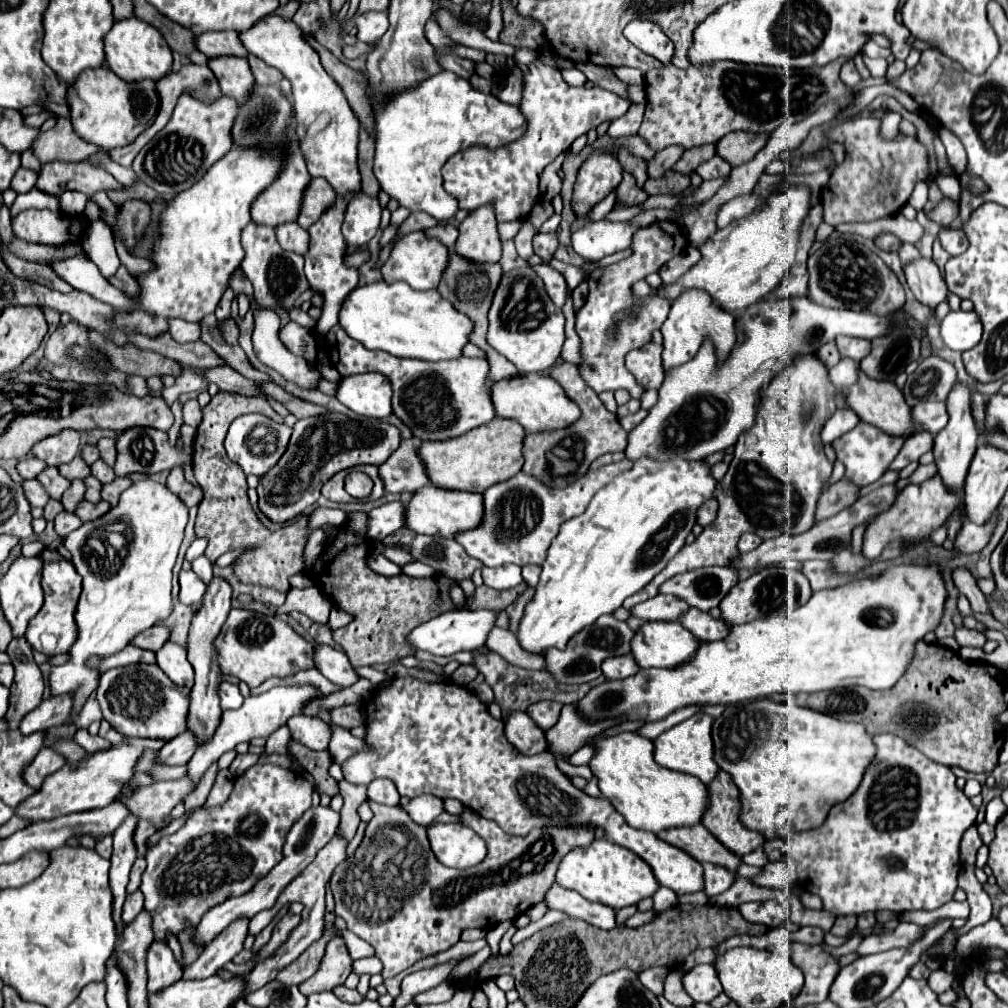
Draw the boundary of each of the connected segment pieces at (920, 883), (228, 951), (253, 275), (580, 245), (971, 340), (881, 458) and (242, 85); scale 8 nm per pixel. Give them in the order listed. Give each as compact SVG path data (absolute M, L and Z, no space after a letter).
M875 735L877 757L867 769L859 789L841 805L835 805L823 827L795 833L789 853L797 861L799 883L821 897L823 909L833 915L861 915L867 911L933 911L953 899L961 871L959 843L963 833L975 825L977 809L957 789L949 767L939 765L895 735Z
M235 921L235 925L229 925L215 941L211 941L211 945L201 951L195 963L183 969L183 979L205 979L215 975L217 969L229 963L243 949L247 925L249 921Z
M249 223L243 229L243 247L245 247L245 259L241 263L241 269L245 277L253 283L255 299L265 307L289 307L303 291L309 289L307 277L303 273L303 257L291 251L285 251L279 247L275 229L267 225Z
M607 219L595 221L583 229L577 229L571 237L573 249L589 263L597 263L603 257L623 251L631 245L633 235L639 231L639 225L631 223L613 223Z
M949 311L941 323L941 337L953 351L973 349L981 341L981 321L975 311Z
M859 423L855 429L851 429L849 433L841 435L839 439L835 439L831 445L835 449L837 459L845 465L845 479L855 483L857 487L869 485L873 481L877 481L891 465L891 461L895 459L895 455L899 453L899 449L903 447L907 435L903 437L895 437L895 435L887 435L883 433L879 427L869 425L869 423Z
M223 55L223 57L209 59L207 65L215 73L221 93L227 97L233 97L241 105L247 99L247 95L251 93L251 85L255 85L247 59Z

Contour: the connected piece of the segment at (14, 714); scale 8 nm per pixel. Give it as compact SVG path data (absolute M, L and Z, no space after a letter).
M25 639L11 641L5 653L11 657L15 667L15 681L11 685L9 711L5 713L9 731L13 731L19 727L21 719L41 703L45 681L33 659L33 649L31 645L25 643Z

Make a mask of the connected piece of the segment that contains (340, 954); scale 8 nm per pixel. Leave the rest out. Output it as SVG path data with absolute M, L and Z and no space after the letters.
M335 937L325 951L325 957L321 961L319 971L307 979L305 983L299 985L299 991L303 995L311 993L323 993L323 991L333 991L335 987L343 985L349 973L353 971L353 959L349 957L349 951L345 947L343 937Z

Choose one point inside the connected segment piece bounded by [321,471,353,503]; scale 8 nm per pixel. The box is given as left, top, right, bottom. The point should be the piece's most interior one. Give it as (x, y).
(334, 491)

